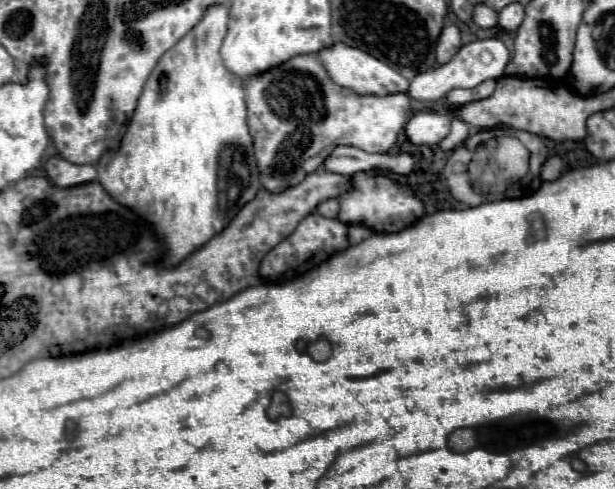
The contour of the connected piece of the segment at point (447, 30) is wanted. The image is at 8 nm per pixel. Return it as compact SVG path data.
M445 26L441 36L439 36L439 44L437 44L437 62L439 64L447 64L463 46L461 42L461 34L457 26Z

